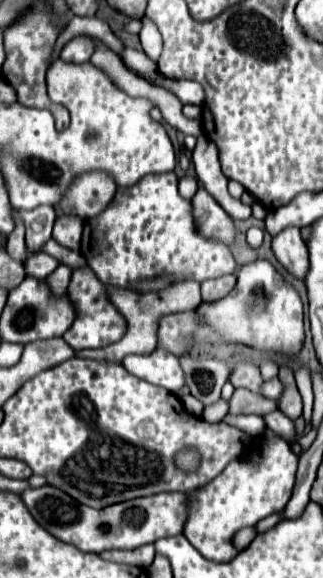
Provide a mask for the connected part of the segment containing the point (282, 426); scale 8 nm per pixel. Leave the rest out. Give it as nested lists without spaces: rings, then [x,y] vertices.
[[[271,411],[267,415],[263,415],[263,421],[265,425],[275,431],[279,437],[283,437],[285,441],[293,443],[293,435],[295,435],[295,427],[293,427],[293,421],[289,417],[285,417],[281,411]]]

